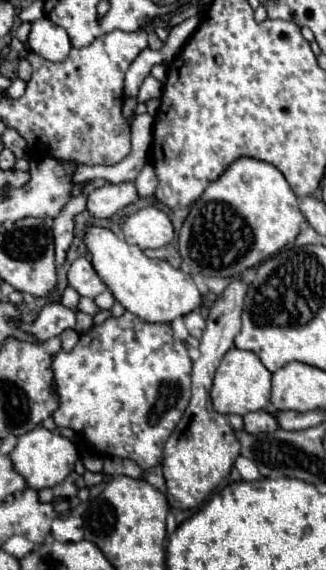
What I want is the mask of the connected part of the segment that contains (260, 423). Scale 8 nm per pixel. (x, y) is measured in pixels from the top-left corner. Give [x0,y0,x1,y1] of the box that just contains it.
[244,411,278,435]

